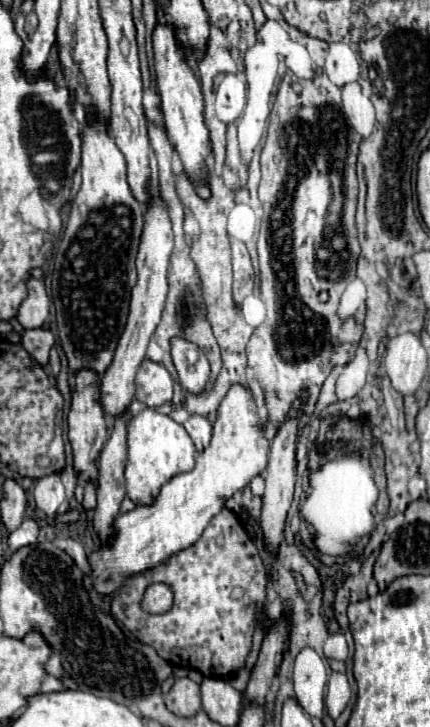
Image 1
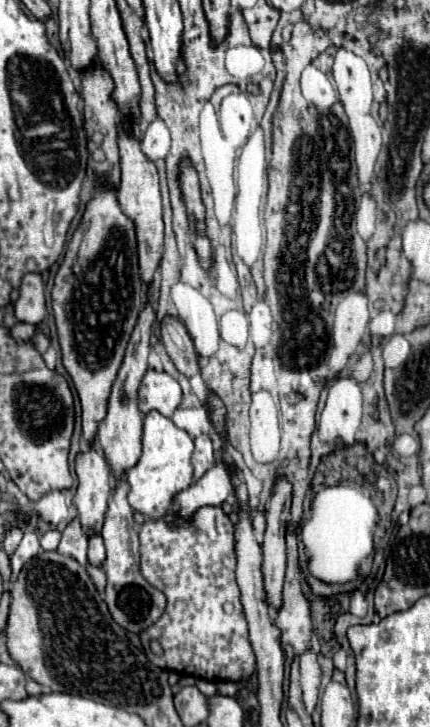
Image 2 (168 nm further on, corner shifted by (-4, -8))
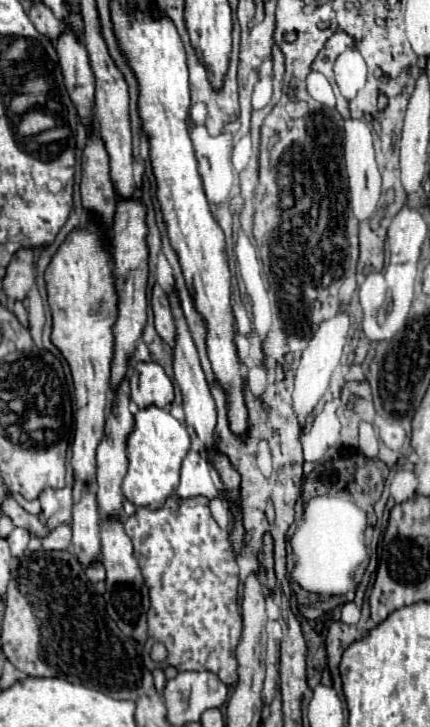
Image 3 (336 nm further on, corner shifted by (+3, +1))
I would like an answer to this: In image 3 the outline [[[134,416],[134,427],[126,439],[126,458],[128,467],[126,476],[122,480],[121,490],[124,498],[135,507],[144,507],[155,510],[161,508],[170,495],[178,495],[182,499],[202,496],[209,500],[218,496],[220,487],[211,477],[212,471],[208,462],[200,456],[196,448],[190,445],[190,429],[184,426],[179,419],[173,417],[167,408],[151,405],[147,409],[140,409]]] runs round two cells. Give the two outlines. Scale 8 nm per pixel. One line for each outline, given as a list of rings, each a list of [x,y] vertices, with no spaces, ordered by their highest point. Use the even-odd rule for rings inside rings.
[[[151,405],[140,409],[134,416],[134,427],[126,439],[128,467],[122,480],[124,498],[135,507],[155,510],[161,508],[180,484],[182,460],[193,448],[190,445],[190,429],[173,417],[167,408]]]
[[[196,448],[189,450],[182,460],[180,484],[175,495],[182,499],[202,496],[209,500],[218,496],[220,487],[211,477],[208,462],[200,456]]]

